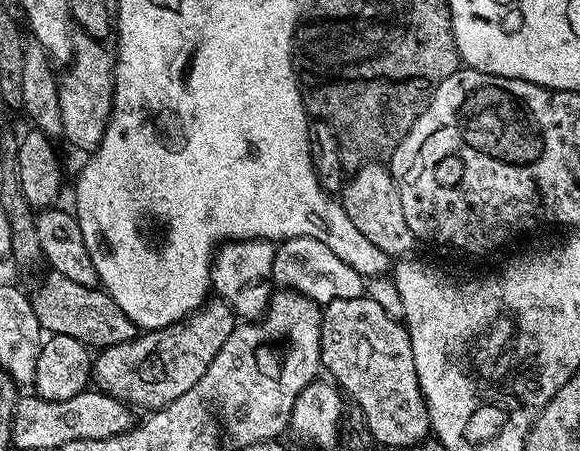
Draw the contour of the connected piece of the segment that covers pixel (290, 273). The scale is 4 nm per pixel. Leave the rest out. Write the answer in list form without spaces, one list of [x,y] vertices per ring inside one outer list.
[[[314,237],[286,239],[276,247],[271,282],[277,288],[302,293],[321,305],[335,299],[362,299],[366,295],[366,279],[362,272],[342,261],[334,249],[322,245],[322,241]]]

